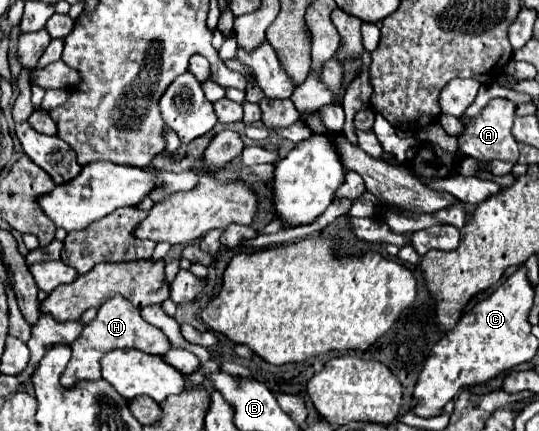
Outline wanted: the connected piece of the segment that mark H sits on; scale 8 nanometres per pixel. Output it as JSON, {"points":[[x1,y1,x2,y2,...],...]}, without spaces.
{"points":[[115,296,97,310,97,316,83,328,81,336,71,344,71,360,67,364,67,370,61,376,61,386,73,388,83,380,89,380,89,382,99,380,101,378,99,362,109,350,115,350,115,348,135,348,135,350,141,350,147,354,163,356,163,352,167,352,167,348,169,348,169,340,159,328,145,322,139,316,139,310,129,304,129,300]]}

